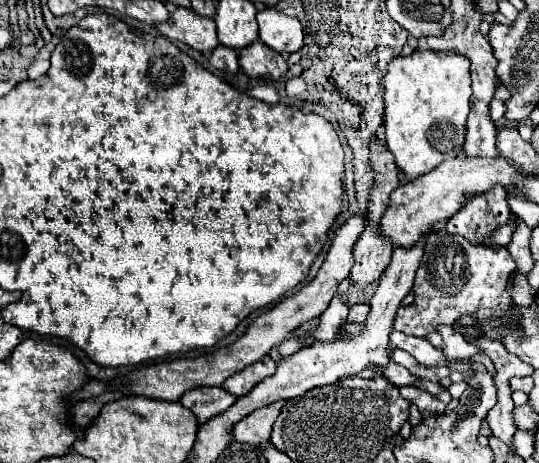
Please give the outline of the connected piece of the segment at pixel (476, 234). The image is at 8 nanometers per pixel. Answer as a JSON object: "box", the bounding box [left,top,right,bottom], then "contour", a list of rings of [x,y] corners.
{"box":[445,186,509,244],"contour":[[[493,186],[493,190],[485,194],[469,196],[465,206],[445,222],[445,230],[481,244],[487,234],[507,222],[509,212],[507,192],[501,190],[501,186]]]}

